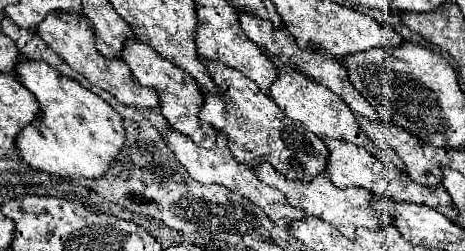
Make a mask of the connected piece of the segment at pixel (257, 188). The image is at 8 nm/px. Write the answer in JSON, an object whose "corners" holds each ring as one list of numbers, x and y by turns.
{"corners":[[172,129,164,133,164,139,166,139,168,147,176,153,178,161,188,169,190,177,196,179,198,183,218,183,218,185,224,185,224,187,228,187,230,191,240,193,242,197,250,199,250,201,252,201,254,205,258,205,272,221,282,223,282,225,290,225,290,223,294,223,294,221,304,221,304,219,306,219,304,209,292,207,292,205,286,201,286,197,284,197,282,193,278,193,276,189,272,189,272,187,268,187,268,185,264,185,264,183,254,175,252,169,248,169,248,167,244,167,244,165,240,165,240,163,236,161,236,157,232,155,232,151,230,151,230,147,228,147,228,141,226,141,226,135,224,135,224,133,218,133,218,139,216,139,214,149,202,149,202,147,198,147,190,137,180,135,180,133,172,131]]}

